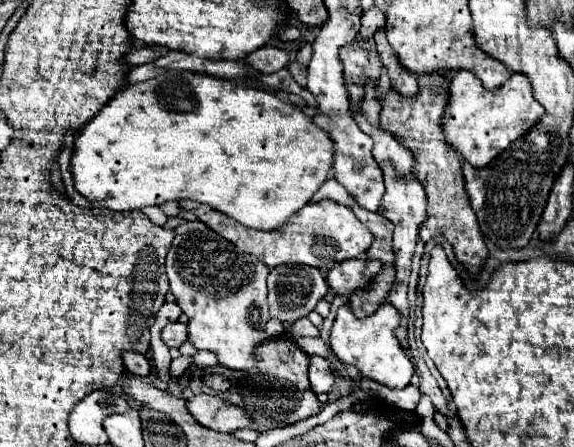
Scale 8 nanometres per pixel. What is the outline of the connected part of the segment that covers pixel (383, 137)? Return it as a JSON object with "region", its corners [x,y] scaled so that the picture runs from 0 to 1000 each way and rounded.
{"region":[[[620,255],[617,268],[620,268],[620,277],[627,282],[627,291],[634,300],[648,304],[648,313],[652,313],[648,345],[652,345],[655,362],[662,367],[666,385],[669,385],[672,434],[662,447],[662,479],[686,501],[686,564],[690,564],[690,626],[686,626],[683,653],[676,658],[676,676],[697,698],[700,716],[697,716],[697,729],[690,734],[690,756],[693,756],[697,774],[704,779],[704,787],[711,792],[711,801],[718,801],[718,792],[711,783],[711,756],[707,756],[707,725],[711,725],[711,667],[707,667],[707,649],[711,649],[714,586],[718,586],[718,568],[721,568],[721,555],[725,555],[725,541],[728,541],[728,510],[742,492],[742,434],[739,434],[735,412],[718,389],[718,340],[711,340],[679,295],[659,291],[659,286],[645,282],[631,255]]]}

